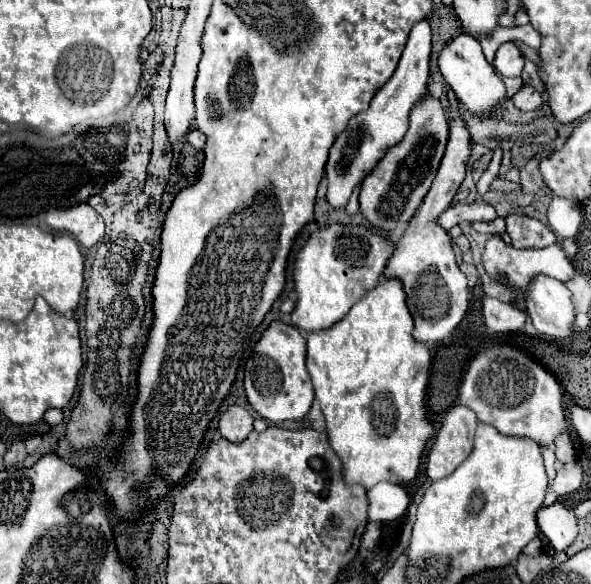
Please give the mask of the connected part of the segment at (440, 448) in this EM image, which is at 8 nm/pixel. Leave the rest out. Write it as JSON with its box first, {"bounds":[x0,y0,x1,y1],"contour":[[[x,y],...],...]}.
{"bounds":[426,405,478,481],"contour":[[[464,405],[452,407],[436,433],[434,447],[428,455],[426,473],[432,481],[448,477],[474,449],[474,431],[478,419],[472,409]]]}

